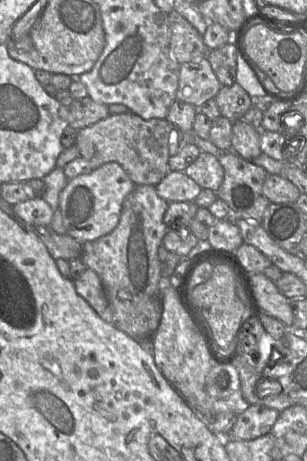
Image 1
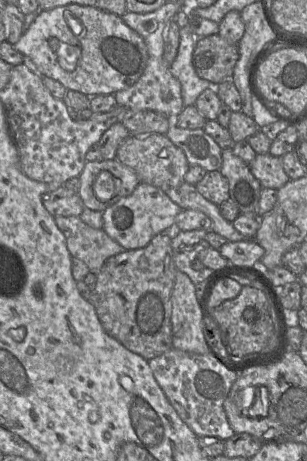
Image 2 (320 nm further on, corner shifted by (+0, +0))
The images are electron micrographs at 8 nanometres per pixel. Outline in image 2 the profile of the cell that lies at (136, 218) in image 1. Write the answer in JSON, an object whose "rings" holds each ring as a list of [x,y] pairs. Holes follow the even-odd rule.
{"rings":[[[171,232],[157,234],[149,244],[110,257],[96,274],[90,303],[103,330],[129,351],[149,361],[173,349],[171,292],[176,267]]]}

